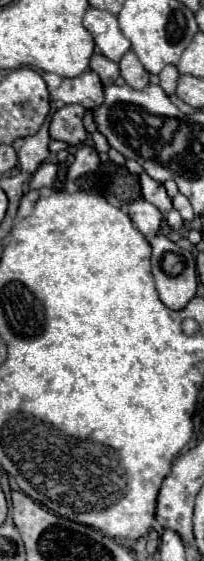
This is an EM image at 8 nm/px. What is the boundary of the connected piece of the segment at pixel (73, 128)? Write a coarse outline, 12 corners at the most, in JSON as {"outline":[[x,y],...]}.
{"outline":[[62,106],[50,122],[50,136],[70,146],[86,140],[86,108]]}

